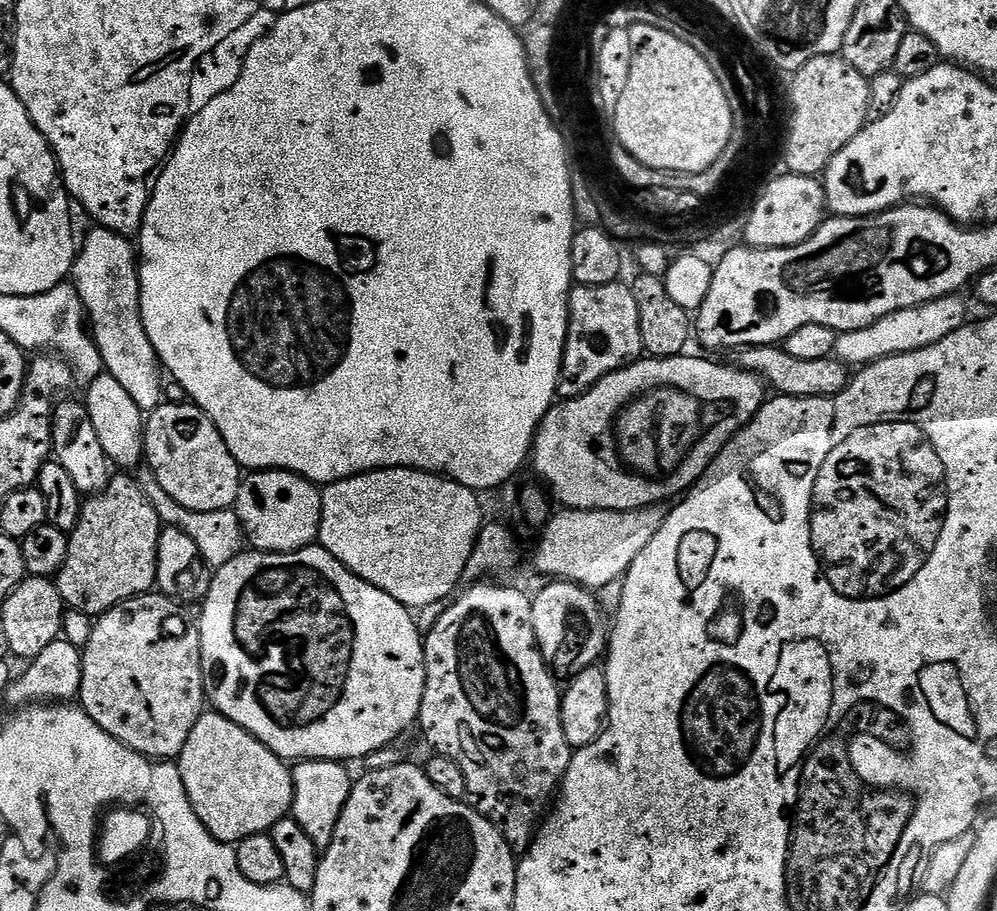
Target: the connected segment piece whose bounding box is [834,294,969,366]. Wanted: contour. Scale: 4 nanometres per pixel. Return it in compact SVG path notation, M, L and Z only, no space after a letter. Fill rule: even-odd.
M960 294L943 296L913 308L886 314L886 318L874 322L874 326L866 326L853 332L841 332L836 338L835 359L841 360L845 366L867 366L872 361L887 356L897 356L922 350L926 346L934 346L934 342L942 342L946 334L954 334L954 330L958 330L969 319L968 308L964 305L962 297Z

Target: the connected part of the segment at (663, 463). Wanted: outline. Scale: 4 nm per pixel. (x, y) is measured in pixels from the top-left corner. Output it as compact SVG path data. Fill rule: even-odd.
M688 355L665 360L641 358L614 374L606 374L586 394L553 403L532 441L530 468L532 464L544 479L543 487L555 503L557 500L565 509L582 511L634 511L663 505L666 502L663 500L687 493L703 476L717 454L766 403L766 385L759 376L739 366L727 368Z

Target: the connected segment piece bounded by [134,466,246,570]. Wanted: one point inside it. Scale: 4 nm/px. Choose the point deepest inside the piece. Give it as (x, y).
(218, 533)

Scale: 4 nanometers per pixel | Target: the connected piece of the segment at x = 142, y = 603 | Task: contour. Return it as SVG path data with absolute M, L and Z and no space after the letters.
M156 590L142 596L136 596L133 600L124 600L120 604L115 604L110 611L103 613L93 623L90 642L86 642L86 646L82 649L82 682L80 683L80 695L78 697L79 707L83 708L90 719L98 722L98 726L102 726L102 730L106 730L106 734L110 734L130 750L134 750L156 762L172 762L179 757L180 752L186 746L186 738L190 738L190 730L194 730L198 718L203 716L206 711L204 675L200 665L200 630L199 627L192 626L192 629L185 636L180 632L175 632L172 627L176 624L176 608L178 609L177 601Z

